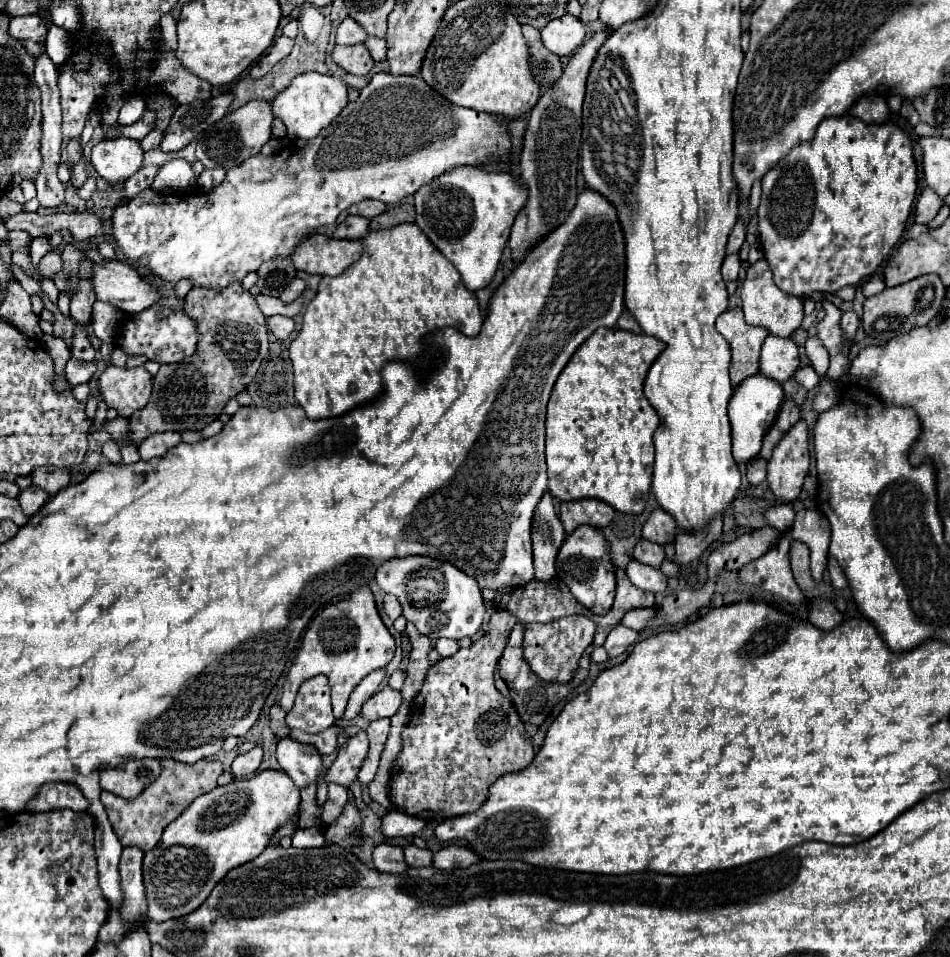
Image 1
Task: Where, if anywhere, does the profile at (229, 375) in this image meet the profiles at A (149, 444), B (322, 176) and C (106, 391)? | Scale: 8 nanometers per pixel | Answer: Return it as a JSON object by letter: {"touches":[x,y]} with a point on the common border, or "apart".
{"A":{"touches":[156,432]},"B":{"touches":[215,291]},"C":{"touches":[148,400]}}

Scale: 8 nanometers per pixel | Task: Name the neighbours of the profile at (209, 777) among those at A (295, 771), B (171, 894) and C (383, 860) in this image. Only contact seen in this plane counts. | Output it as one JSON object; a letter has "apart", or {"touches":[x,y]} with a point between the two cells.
{"A":"apart","B":{"touches":[177,818]},"C":"apart"}

